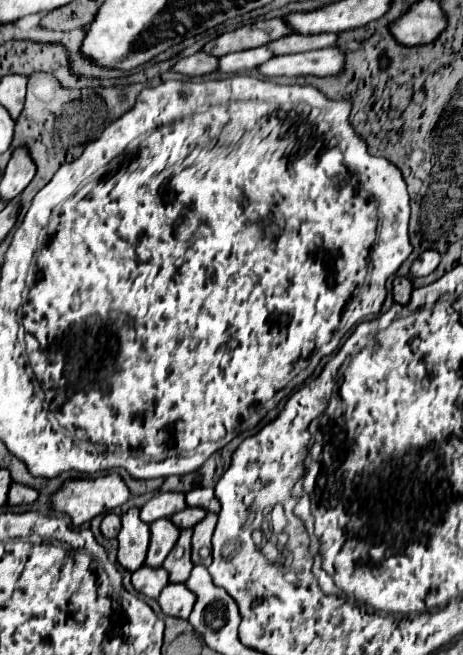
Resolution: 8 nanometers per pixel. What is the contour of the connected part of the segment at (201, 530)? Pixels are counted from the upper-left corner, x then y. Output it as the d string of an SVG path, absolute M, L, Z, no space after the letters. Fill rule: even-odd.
M207 514L205 520L201 520L199 524L195 524L193 528L193 562L201 564L201 556L199 556L199 548L211 548L211 534L215 530L217 524L217 514Z

